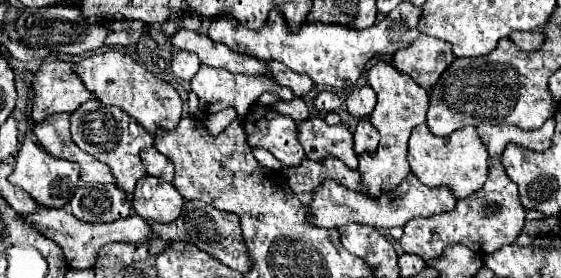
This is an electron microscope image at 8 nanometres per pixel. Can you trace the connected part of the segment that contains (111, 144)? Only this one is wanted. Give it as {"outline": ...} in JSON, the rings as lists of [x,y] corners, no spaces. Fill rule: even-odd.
{"outline":[[[91,99],[71,115],[71,137],[79,149],[111,167],[117,187],[121,187],[125,193],[133,193],[135,181],[145,175],[139,153],[153,147],[153,137],[139,123],[135,123],[125,111],[113,105],[103,105],[99,99]]]}

